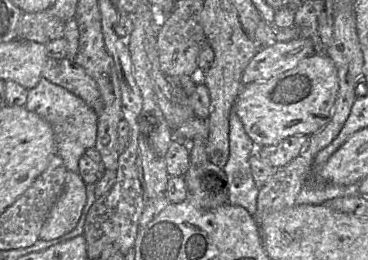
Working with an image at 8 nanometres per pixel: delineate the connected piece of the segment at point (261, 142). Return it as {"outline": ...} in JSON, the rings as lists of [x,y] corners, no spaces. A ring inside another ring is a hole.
{"outline":[[[324,51],[268,80],[243,85],[233,108],[257,147],[277,145],[289,136],[310,136],[325,127],[332,118],[338,89],[337,68]]]}

